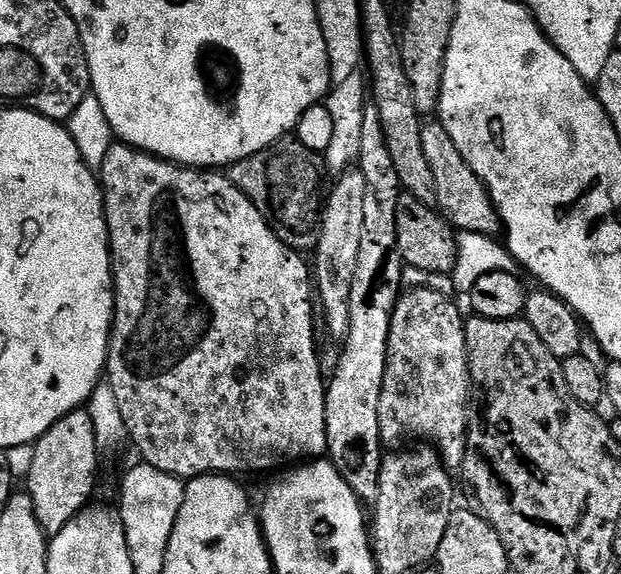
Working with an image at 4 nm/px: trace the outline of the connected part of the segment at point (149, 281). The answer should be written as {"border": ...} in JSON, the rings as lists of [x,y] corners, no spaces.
{"border":[[[113,143],[97,167],[97,176],[103,191],[103,214],[111,244],[111,282],[115,285],[115,318],[111,321],[111,341],[107,344],[105,381],[113,389],[127,436],[130,443],[139,448],[143,456],[140,458],[146,464],[157,467],[157,471],[165,471],[180,479],[208,473],[263,473],[286,461],[299,463],[304,459],[322,458],[327,452],[327,386],[325,369],[323,373],[319,366],[319,353],[315,350],[317,305],[313,300],[313,269],[308,262],[307,265],[303,262],[304,254],[281,243],[261,211],[257,211],[254,203],[222,172],[177,165],[151,153],[142,153],[131,145]]]}

